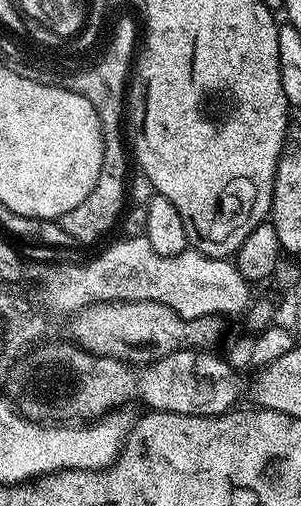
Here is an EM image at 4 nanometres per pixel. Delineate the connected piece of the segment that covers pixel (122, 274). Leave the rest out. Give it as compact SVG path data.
M128 236L126 238L119 238L116 244L111 244L104 250L100 256L91 256L86 262L78 266L63 266L58 269L59 273L55 276L55 281L51 284L51 300L59 308L64 308L64 313L70 314L77 311L77 309L91 303L101 303L103 300L148 300L149 302L159 302L160 304L167 306L170 310L176 312L181 319L201 319L203 317L218 318L217 316L235 316L246 312L247 307L253 300L253 294L251 294L249 282L243 275L239 273L239 269L235 267L234 263L230 259L224 258L221 260L215 260L212 256L202 256L200 252L194 250L188 250L177 254L176 256L162 256L157 254L157 250L153 250L153 246L149 246L146 236Z

